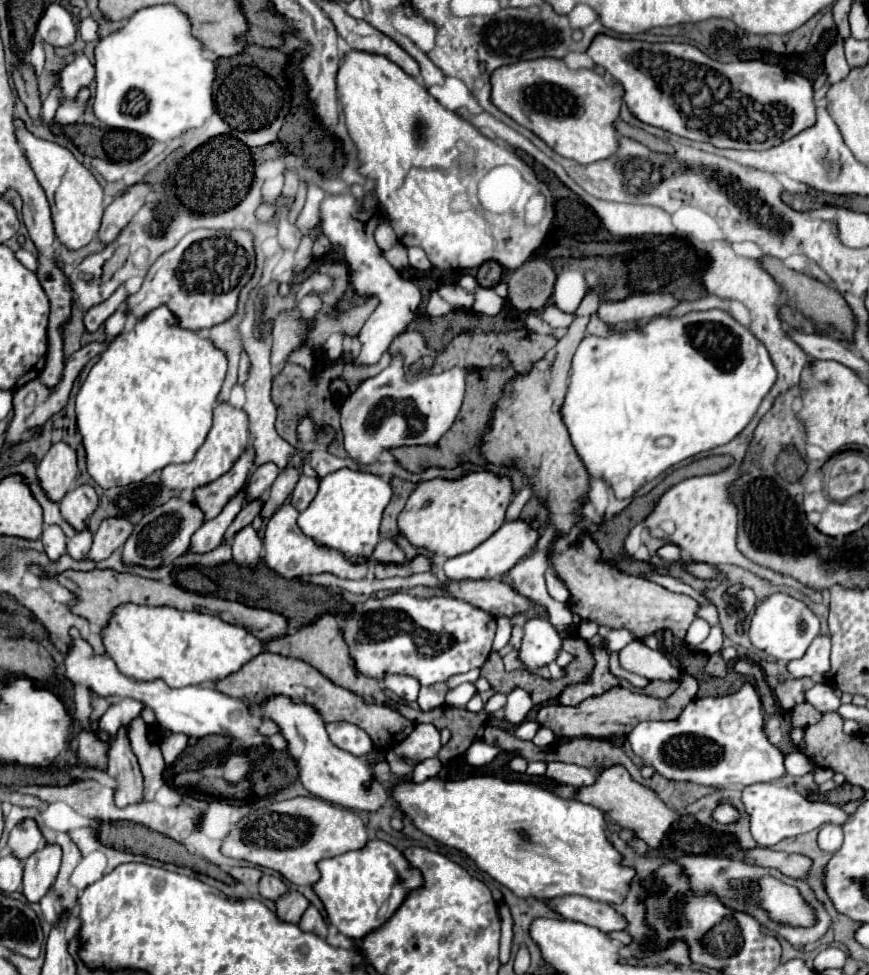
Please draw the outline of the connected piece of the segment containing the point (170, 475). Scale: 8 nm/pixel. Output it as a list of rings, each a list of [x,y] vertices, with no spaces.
[[[222,402],[214,408],[212,430],[210,430],[206,442],[198,448],[196,456],[186,464],[168,464],[166,468],[162,468],[162,472],[160,472],[162,484],[172,490],[194,490],[198,486],[210,484],[232,468],[236,458],[244,452],[246,444],[248,444],[248,416],[246,416],[246,412],[230,406],[228,402]]]

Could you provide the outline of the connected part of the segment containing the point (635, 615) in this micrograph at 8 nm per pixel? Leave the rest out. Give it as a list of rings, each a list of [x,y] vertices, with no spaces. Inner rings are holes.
[[[580,534],[582,544],[578,548],[568,546],[562,554],[552,556],[558,576],[570,588],[570,610],[582,620],[596,622],[598,626],[626,628],[632,636],[642,638],[658,630],[672,630],[678,640],[684,640],[690,622],[696,618],[696,600],[684,594],[674,594],[648,582],[640,576],[626,576],[614,566],[600,562],[600,552],[590,536]]]

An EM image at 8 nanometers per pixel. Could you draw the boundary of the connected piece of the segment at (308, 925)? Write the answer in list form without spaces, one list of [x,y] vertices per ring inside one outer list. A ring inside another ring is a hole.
[[[308,906],[308,910],[304,912],[304,916],[302,916],[298,926],[300,926],[302,932],[312,932],[312,934],[316,934],[320,938],[328,936],[328,926],[326,926],[322,914],[314,906]]]

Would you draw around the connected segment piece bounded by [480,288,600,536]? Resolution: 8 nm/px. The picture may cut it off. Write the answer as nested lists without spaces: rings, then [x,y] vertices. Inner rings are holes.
[[[594,288],[582,300],[582,304],[576,310],[578,320],[572,322],[568,334],[562,340],[558,340],[558,344],[542,360],[534,362],[526,374],[516,374],[516,378],[502,388],[502,396],[494,404],[490,414],[490,430],[482,436],[480,444],[480,452],[488,462],[516,462],[518,468],[524,470],[524,474],[532,480],[534,492],[542,500],[546,500],[550,520],[554,520],[554,528],[560,530],[562,536],[568,534],[574,522],[578,520],[578,514],[574,514],[574,510],[584,500],[584,492],[588,488],[588,472],[584,470],[584,464],[570,442],[560,410],[568,390],[572,356],[580,340],[586,336],[588,316],[596,312],[600,306],[598,292],[600,288]]]

